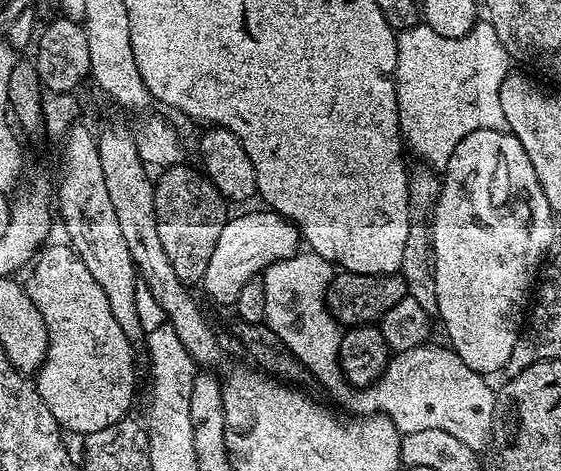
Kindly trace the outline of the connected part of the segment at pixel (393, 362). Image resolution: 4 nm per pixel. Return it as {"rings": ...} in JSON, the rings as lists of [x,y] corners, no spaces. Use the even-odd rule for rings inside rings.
{"rings":[[[430,346],[393,354],[375,384],[372,399],[381,412],[391,415],[404,435],[418,433],[418,429],[442,429],[471,451],[483,452],[492,435],[492,418],[498,415],[497,392],[491,391],[489,380],[470,369],[455,351],[447,346]]]}

